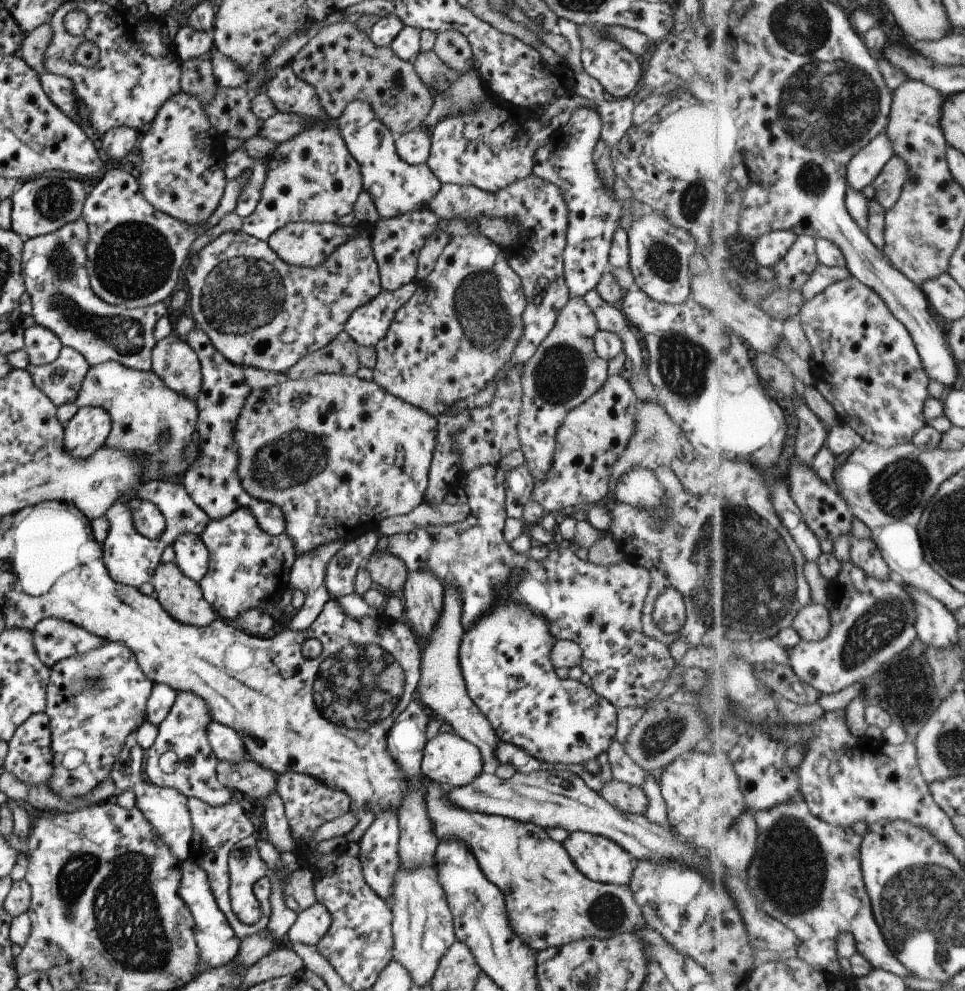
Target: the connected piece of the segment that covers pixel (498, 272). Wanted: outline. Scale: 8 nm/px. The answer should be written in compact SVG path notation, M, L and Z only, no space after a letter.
M490 235L450 238L433 271L420 282L420 290L396 311L386 336L375 346L377 361L373 368L378 386L436 418L457 400L477 395L499 376L522 336L522 315L527 305L521 278Z

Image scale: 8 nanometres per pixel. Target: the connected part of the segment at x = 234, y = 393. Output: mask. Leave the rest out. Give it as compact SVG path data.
M197 327L183 338L198 355L202 375L202 384L196 398L199 410L198 454L183 476L182 483L186 492L210 519L223 519L236 509L249 508L256 517L258 526L261 526L264 532L277 537L285 532L287 525L282 509L274 503L250 496L250 493L244 490L241 478L238 476L239 452L235 443L235 427L252 390L251 386L246 384L243 368L218 352L202 329Z

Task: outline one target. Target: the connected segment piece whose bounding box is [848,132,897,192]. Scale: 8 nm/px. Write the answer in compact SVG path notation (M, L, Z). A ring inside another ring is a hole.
M888 132L875 138L849 167L849 186L864 192L881 176L885 166L896 156L893 139Z

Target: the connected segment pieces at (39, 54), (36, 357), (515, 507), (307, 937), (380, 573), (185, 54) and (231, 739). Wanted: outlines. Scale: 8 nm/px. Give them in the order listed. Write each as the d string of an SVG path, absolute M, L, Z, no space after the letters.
M50 22L37 26L29 33L25 33L18 54L24 62L39 75L48 73L45 69L45 52L51 43L53 32Z
M36 323L23 331L25 349L29 362L36 365L45 365L58 358L63 344L59 336L49 328Z
M526 464L505 474L505 507L508 517L523 518L525 504L533 498L535 480Z
M318 902L310 908L301 910L296 922L287 932L294 943L306 943L316 946L317 942L328 932L331 925L331 916L328 909Z
M376 551L366 564L369 580L388 592L398 592L407 579L405 562L394 555Z
M190 25L182 26L174 40L176 53L181 62L207 59L209 51L214 47L211 35L210 33L197 31Z
M212 721L207 728L207 737L218 761L229 763L246 761L245 744L233 728Z

